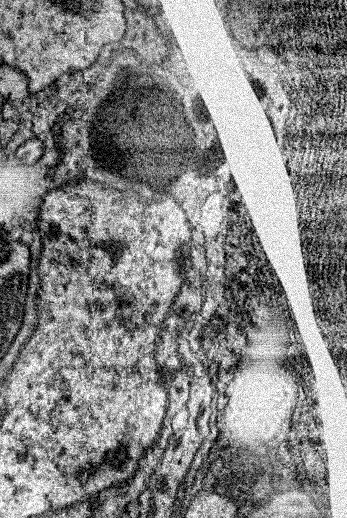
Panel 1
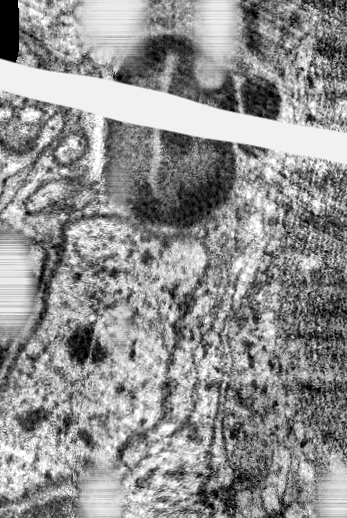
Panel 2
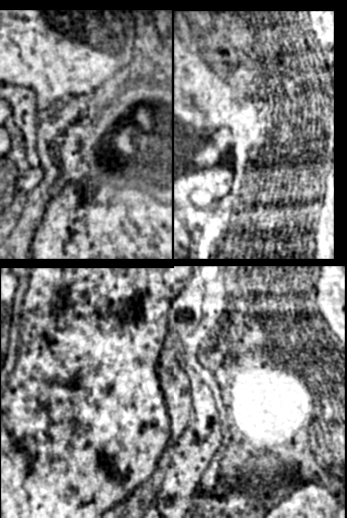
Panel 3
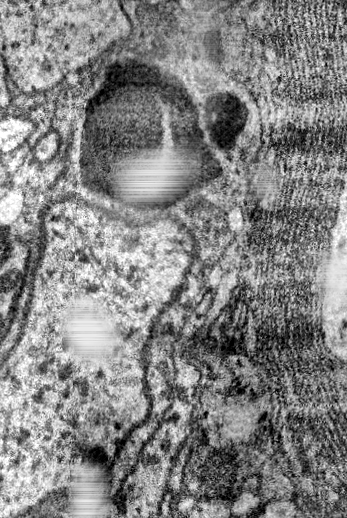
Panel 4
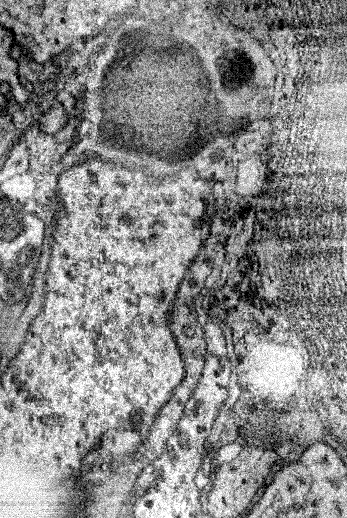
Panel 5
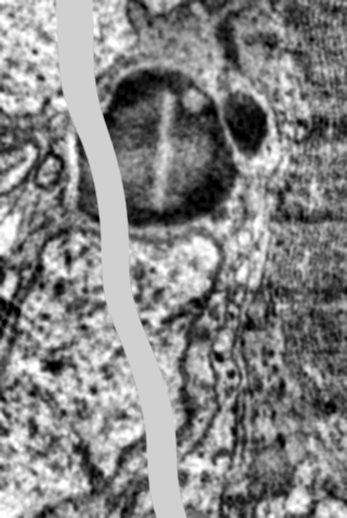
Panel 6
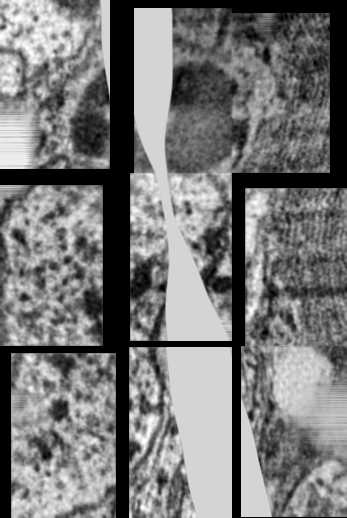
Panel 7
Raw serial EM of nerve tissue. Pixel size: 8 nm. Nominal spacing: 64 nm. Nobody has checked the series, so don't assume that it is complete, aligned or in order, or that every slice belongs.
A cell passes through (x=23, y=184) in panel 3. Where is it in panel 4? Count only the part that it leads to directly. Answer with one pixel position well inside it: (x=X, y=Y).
(x=47, y=149)

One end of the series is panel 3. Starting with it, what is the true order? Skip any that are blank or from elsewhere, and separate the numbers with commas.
3, 7, 1, 5, 4, 6, 2

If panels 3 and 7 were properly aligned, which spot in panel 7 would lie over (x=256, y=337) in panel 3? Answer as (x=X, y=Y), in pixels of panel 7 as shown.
(x=295, y=322)

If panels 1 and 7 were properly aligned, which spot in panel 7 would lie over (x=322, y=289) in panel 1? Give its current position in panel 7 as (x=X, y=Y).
(x=340, y=294)

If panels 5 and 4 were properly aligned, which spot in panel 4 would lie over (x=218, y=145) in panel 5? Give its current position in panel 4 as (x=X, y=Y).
(x=199, y=188)

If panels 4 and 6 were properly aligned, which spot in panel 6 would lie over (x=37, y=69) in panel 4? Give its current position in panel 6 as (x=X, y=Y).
(x=19, y=95)

